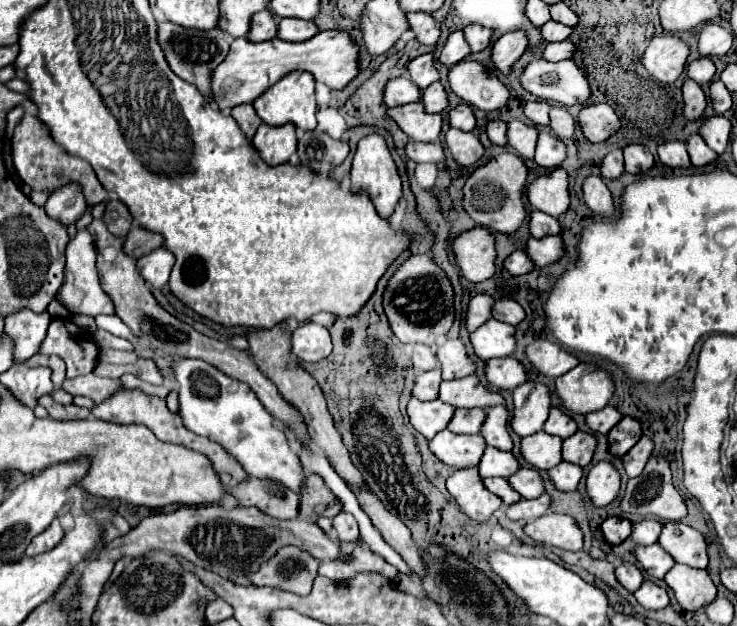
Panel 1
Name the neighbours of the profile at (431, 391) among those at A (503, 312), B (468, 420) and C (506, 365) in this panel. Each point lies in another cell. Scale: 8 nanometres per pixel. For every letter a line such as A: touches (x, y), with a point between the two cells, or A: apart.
A: apart
B: apart
C: apart

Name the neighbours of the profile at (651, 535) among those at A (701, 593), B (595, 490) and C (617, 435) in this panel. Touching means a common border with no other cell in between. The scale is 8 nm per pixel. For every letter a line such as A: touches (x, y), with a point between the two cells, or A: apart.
A: apart
B: apart
C: apart

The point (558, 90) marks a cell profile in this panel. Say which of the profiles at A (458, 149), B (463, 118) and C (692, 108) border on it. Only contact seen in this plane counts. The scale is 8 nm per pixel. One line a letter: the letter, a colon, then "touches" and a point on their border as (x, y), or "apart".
A: apart
B: apart
C: apart

